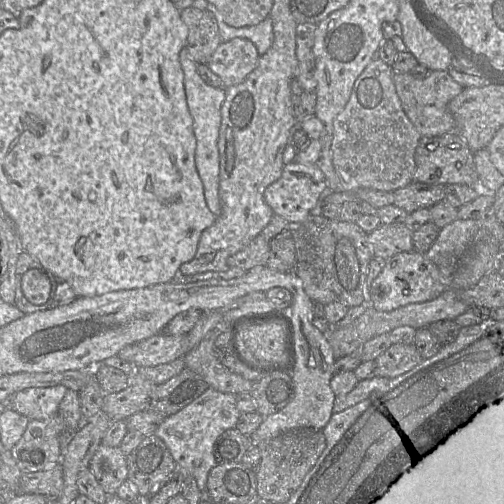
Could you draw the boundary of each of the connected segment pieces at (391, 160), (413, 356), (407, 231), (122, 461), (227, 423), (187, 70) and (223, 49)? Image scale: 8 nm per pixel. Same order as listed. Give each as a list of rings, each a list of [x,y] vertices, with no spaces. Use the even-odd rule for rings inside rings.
[[[374,58],[356,79],[349,101],[333,121],[331,154],[340,182],[339,190],[354,193],[358,189],[393,192],[409,185],[413,181],[414,155],[421,137],[402,108],[394,84],[392,67],[381,59]]]
[[[392,344],[375,359],[375,376],[396,377],[402,375],[422,360],[422,356],[413,344]]]
[[[405,223],[380,225],[368,233],[374,257],[389,259],[399,253],[414,250],[413,232]]]
[[[101,444],[93,455],[88,468],[107,495],[115,494],[122,483],[128,480],[127,456],[123,454],[119,446],[110,447]]]
[[[208,388],[180,411],[166,417],[154,433],[168,447],[178,471],[192,476],[203,496],[206,495],[209,472],[217,465],[213,455],[214,442],[222,432],[236,427],[240,415],[236,395]]]
[[[187,47],[179,53],[179,60],[184,73],[184,89],[189,112],[193,120],[193,131],[196,138],[195,165],[204,188],[204,196],[209,210],[217,217],[221,213],[219,197],[220,159],[218,137],[221,126],[221,106],[226,97],[224,88],[207,84],[197,71],[198,64],[189,56]]]
[[[238,37],[221,42],[207,65],[228,88],[245,80],[257,66],[259,57],[256,46],[250,40]]]

